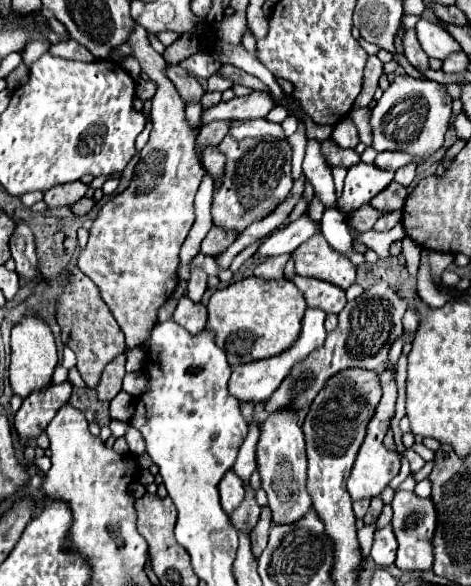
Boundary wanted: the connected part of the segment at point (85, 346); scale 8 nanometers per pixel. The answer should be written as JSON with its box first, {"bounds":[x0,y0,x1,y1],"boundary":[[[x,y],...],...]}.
{"bounds":[55,269,125,387],"boundary":[[[77,269],[69,271],[67,285],[57,299],[55,319],[61,327],[63,345],[73,349],[77,355],[77,369],[83,381],[87,383],[87,387],[97,387],[105,365],[125,351],[125,339],[117,327],[117,321],[113,319],[113,315],[109,315],[109,307],[105,307],[103,299],[99,297],[95,283],[87,275],[81,275],[81,271]]]}

